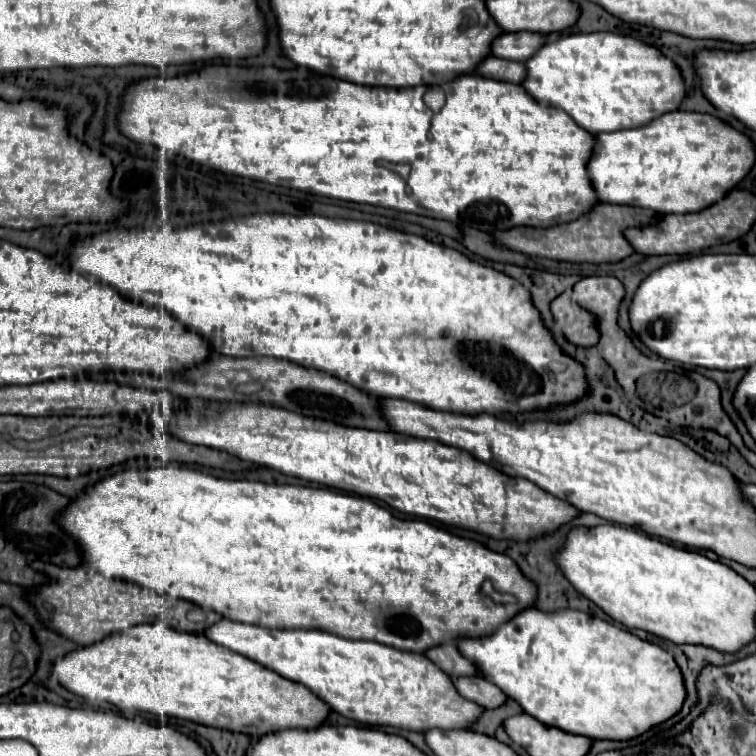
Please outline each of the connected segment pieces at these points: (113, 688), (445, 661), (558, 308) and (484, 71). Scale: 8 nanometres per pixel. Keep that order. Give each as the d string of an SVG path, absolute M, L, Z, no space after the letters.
M164 623L132 625L94 645L72 651L54 665L54 675L68 691L80 697L106 701L116 707L130 707L138 711L180 717L200 725L228 729L252 737L262 737L284 729L316 729L324 725L330 715L330 705L316 697L308 687L284 679L272 669L266 669L256 661L250 661L248 657L242 657L222 645L216 645L204 635L186 631L180 633L176 629L166 627Z
M454 643L432 647L424 653L430 661L434 661L442 671L446 671L452 677L464 677L464 675L478 675L478 669L460 655L458 647Z
M572 289L564 291L552 301L552 313L558 327L574 345L592 347L600 341L600 329L596 327L596 319L592 319L592 315L588 315L588 311L584 311L576 303L576 299L572 299Z
M498 57L484 59L476 69L476 75L488 77L488 79L498 79L498 81L510 81L510 83L522 83L524 73L526 73L524 63L498 59Z

